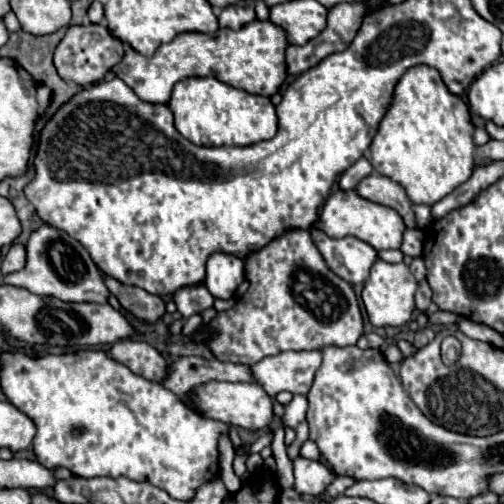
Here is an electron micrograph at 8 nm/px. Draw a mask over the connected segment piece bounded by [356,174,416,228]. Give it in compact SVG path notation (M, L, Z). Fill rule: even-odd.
M370 174L364 180L360 180L360 184L356 186L356 192L362 198L370 200L370 202L378 202L382 206L394 208L404 218L408 228L416 228L416 220L414 220L414 212L412 212L412 202L408 200L404 188L400 184L396 184L394 180L390 180L388 176Z

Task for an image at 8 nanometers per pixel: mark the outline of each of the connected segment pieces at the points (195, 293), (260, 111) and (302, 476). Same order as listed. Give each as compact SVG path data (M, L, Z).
M198 284L198 286L188 286L188 288L176 290L174 302L183 319L187 319L196 312L204 312L206 308L210 308L214 304L214 296L206 290L204 284Z
M212 76L180 80L174 86L168 106L174 114L176 130L198 146L250 146L274 138L278 130L278 118L270 98L252 96Z
M302 456L294 460L294 490L300 494L318 496L334 478L336 474L322 462L306 460Z

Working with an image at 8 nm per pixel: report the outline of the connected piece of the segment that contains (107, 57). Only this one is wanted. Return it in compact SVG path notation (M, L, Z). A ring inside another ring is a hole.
M100 24L70 26L64 40L58 44L54 52L54 66L64 80L74 82L78 86L90 86L100 82L104 74L122 60L122 56L124 56L124 44L118 38L114 38L106 26Z

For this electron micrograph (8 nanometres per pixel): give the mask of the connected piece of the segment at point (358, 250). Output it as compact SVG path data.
M316 226L310 228L310 236L314 244L318 246L326 266L334 274L338 274L342 280L350 284L362 284L368 280L370 268L378 260L378 252L370 244L354 236L336 240L336 238L326 236Z

